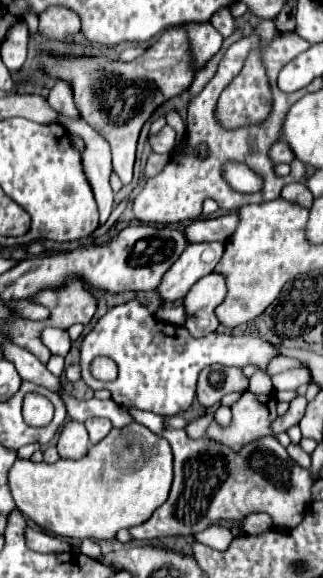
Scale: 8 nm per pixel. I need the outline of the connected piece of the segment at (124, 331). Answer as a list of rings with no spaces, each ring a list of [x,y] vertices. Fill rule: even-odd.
[[[131,300],[127,304],[111,308],[97,324],[99,328],[91,328],[83,340],[79,350],[79,366],[81,366],[81,380],[91,388],[99,390],[105,388],[111,392],[111,398],[121,408],[139,408],[161,416],[177,416],[183,414],[193,398],[195,398],[195,384],[199,372],[213,364],[213,362],[229,362],[229,366],[247,366],[257,364],[261,370],[267,366],[269,358],[275,356],[275,348],[261,338],[253,336],[231,336],[231,334],[207,334],[203,338],[191,338],[189,330],[183,326],[173,326],[161,322],[149,314],[149,310]],[[95,356],[109,356],[119,366],[119,376],[115,382],[99,382],[91,376],[89,364]]]

